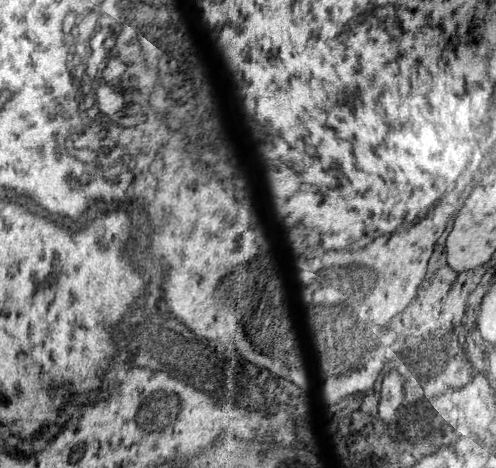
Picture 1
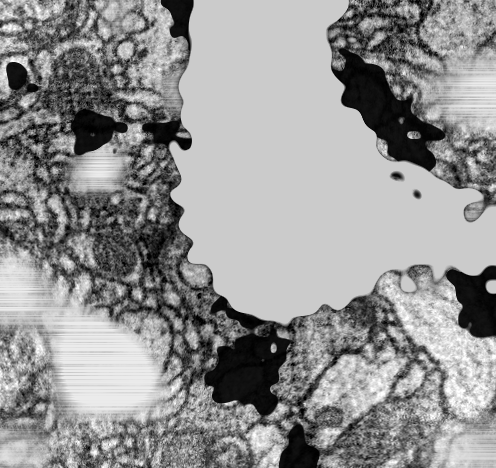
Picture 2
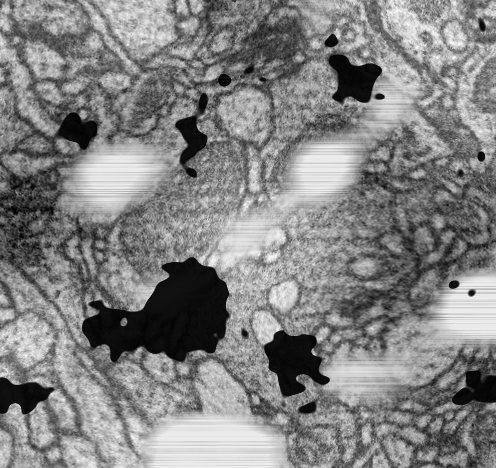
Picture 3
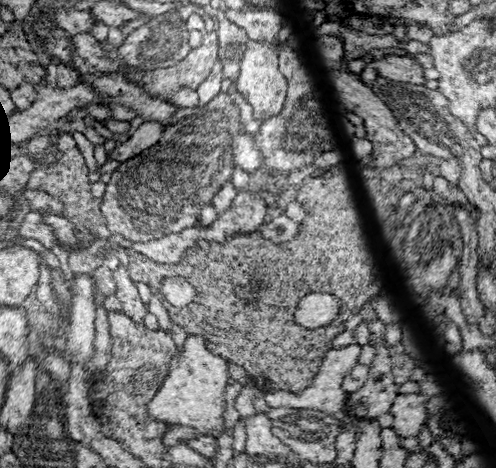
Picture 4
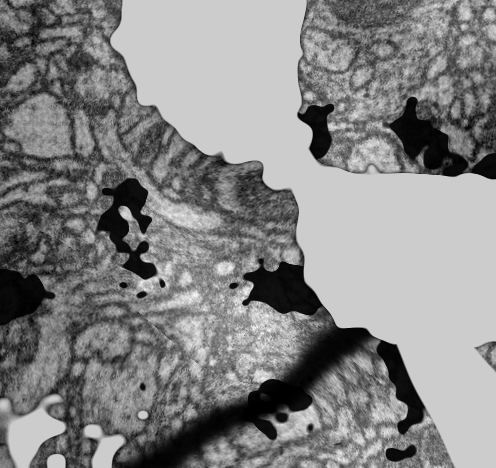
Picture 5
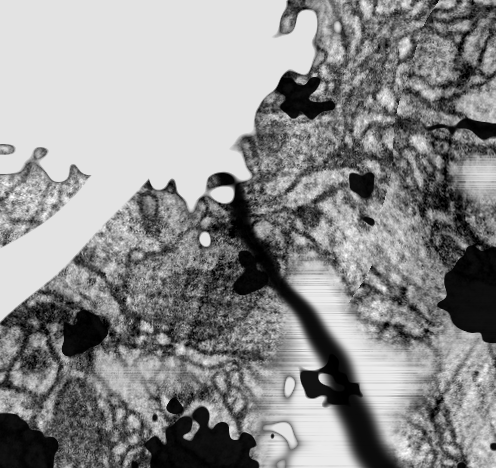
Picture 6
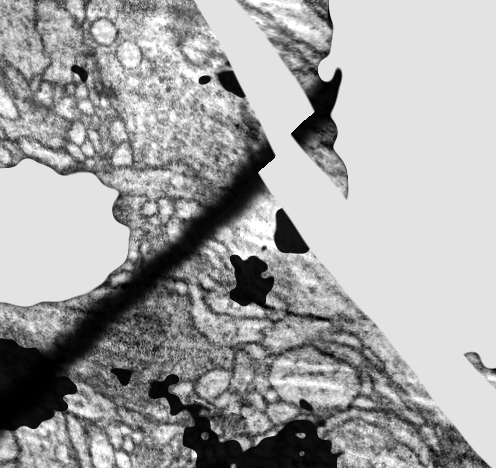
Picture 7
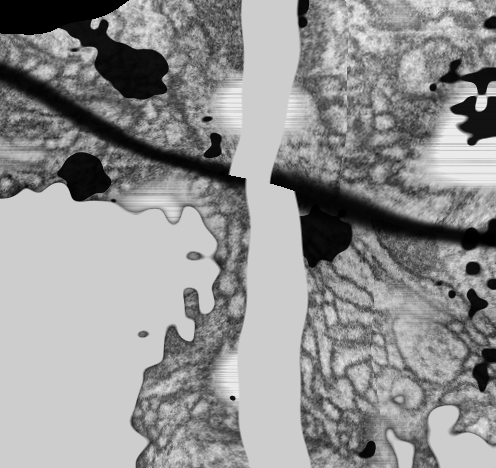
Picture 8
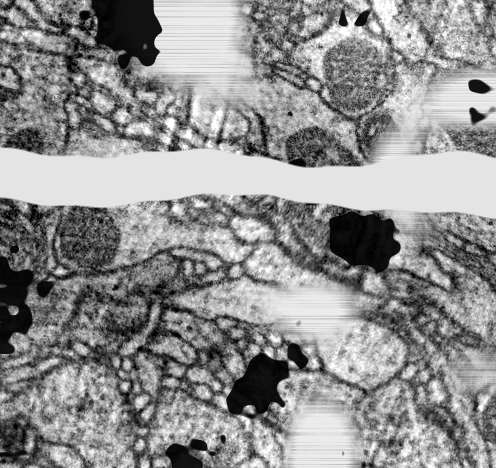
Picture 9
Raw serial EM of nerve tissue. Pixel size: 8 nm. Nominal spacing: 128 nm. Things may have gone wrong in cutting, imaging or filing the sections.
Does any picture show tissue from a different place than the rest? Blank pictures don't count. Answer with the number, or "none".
1

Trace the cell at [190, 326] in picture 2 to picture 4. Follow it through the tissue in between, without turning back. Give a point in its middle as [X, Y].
[324, 395]

